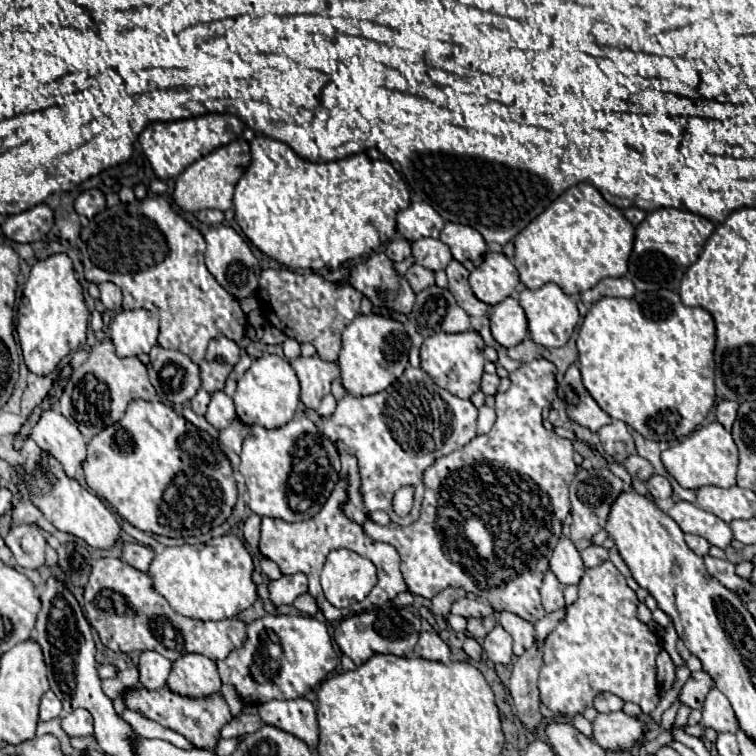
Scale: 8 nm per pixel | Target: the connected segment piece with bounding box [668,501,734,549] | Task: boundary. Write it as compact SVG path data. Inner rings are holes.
M678 501L668 509L668 515L680 525L684 533L694 533L704 537L710 545L716 545L720 549L726 549L734 535L730 531L730 525L718 519L716 515L696 507L694 503Z

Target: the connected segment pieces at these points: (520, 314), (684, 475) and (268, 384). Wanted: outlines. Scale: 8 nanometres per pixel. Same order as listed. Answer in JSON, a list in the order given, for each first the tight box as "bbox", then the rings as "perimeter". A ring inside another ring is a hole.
[{"bbox":[490,297,528,349],"perimeter":[[[506,297],[502,303],[492,307],[490,327],[492,337],[506,349],[520,345],[528,337],[526,313],[520,307],[520,303],[512,297]]]},{"bbox":[662,421,738,489],"perimeter":[[[718,421],[702,425],[692,431],[684,441],[666,449],[662,453],[662,463],[666,471],[680,483],[684,489],[700,489],[704,485],[732,487],[736,485],[736,467],[738,467],[738,449],[734,439]]]},{"bbox":[234,355,300,429],"perimeter":[[[264,355],[252,363],[252,367],[238,379],[238,389],[234,393],[236,415],[246,425],[260,425],[266,429],[284,427],[296,413],[300,401],[300,383],[290,367],[288,359],[278,355]]]}]

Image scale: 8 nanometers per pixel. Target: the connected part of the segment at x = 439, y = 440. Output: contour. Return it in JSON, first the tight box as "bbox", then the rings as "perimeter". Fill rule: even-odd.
{"bbox":[322,367,478,525],"perimeter":[[[408,367],[400,379],[388,389],[368,395],[346,395],[338,401],[336,413],[330,419],[322,419],[322,433],[338,447],[338,451],[350,451],[358,459],[364,497],[368,513],[382,509],[398,525],[410,525],[418,519],[420,503],[424,497],[422,475],[438,457],[444,457],[476,437],[478,411],[470,399],[460,399],[450,391],[438,387],[422,369]],[[404,485],[414,487],[414,507],[406,517],[400,517],[392,509],[392,497]]]}

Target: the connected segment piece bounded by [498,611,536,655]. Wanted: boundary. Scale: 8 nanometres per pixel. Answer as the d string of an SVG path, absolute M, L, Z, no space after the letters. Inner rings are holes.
M500 613L498 617L498 623L512 635L514 639L514 653L516 655L522 655L526 649L530 649L536 641L536 635L534 635L534 625L524 621L522 617L514 615L514 613Z

